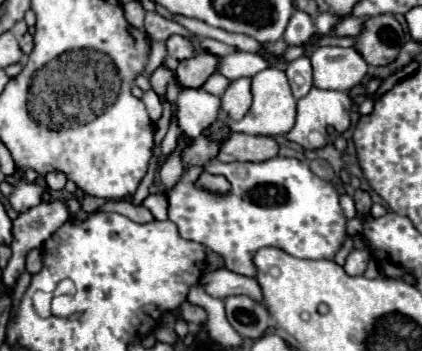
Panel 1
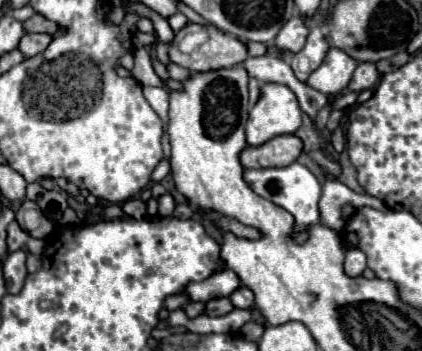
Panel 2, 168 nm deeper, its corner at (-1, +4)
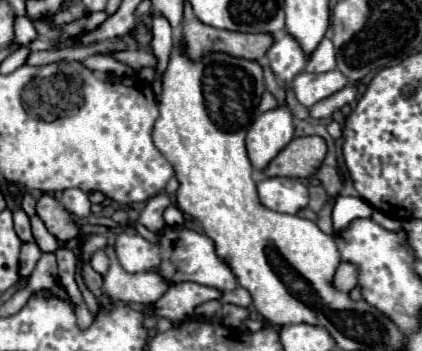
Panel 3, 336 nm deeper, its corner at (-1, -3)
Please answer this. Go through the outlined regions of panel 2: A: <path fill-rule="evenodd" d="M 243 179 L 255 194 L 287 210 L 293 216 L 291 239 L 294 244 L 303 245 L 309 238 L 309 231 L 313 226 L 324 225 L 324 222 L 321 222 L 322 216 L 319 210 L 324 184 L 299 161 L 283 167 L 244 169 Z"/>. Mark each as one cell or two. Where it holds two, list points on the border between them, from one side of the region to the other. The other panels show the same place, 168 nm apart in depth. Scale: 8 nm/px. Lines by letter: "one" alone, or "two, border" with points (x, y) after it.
A: one

